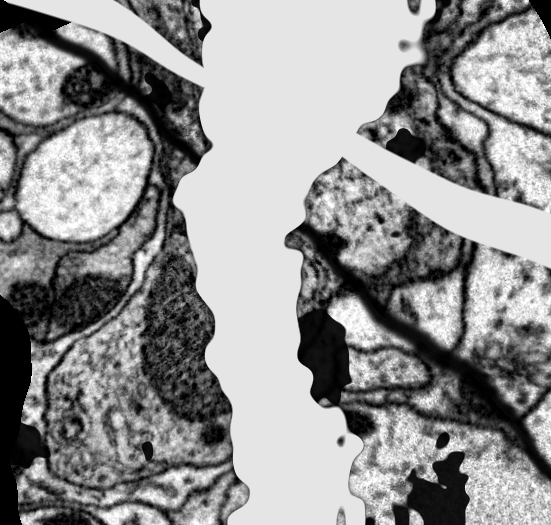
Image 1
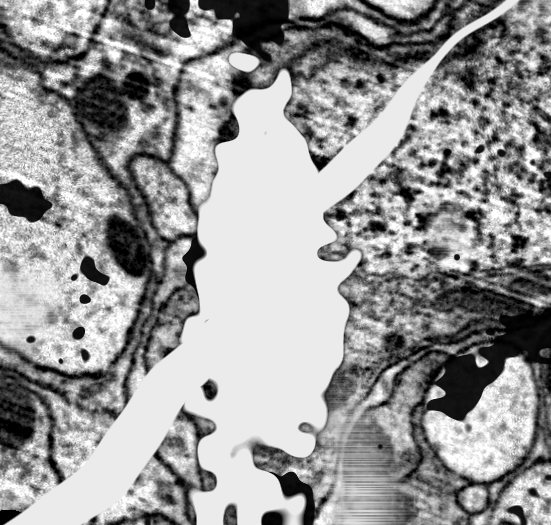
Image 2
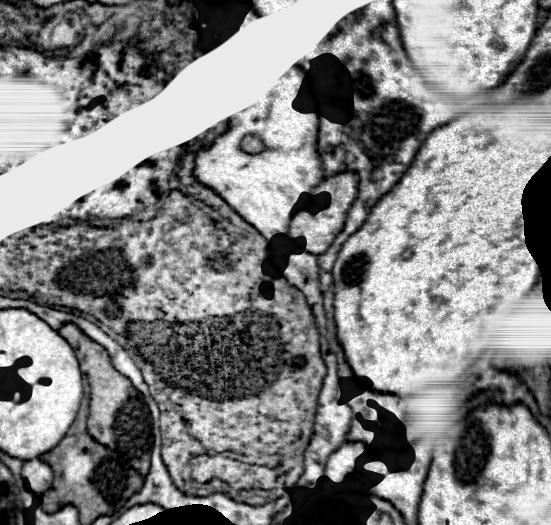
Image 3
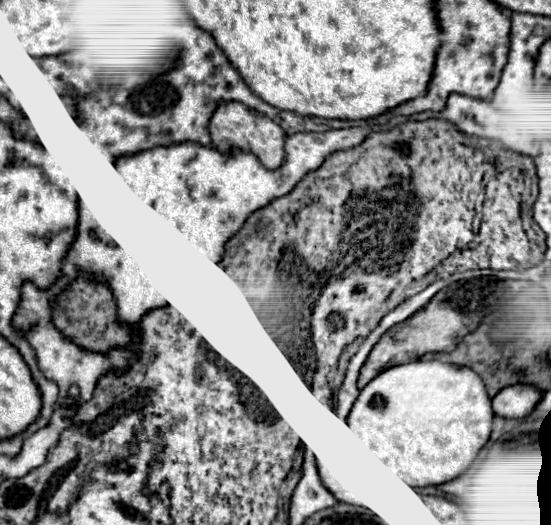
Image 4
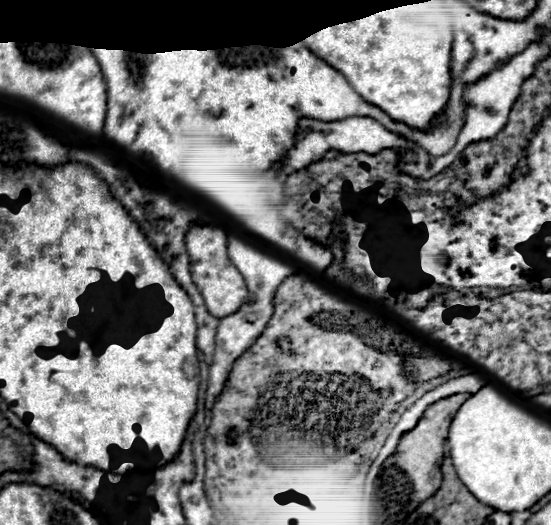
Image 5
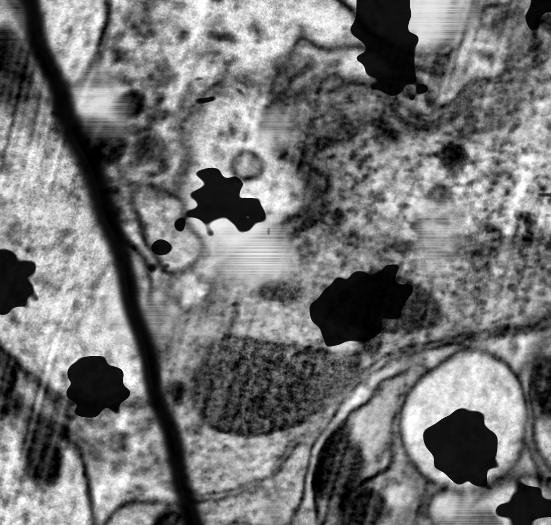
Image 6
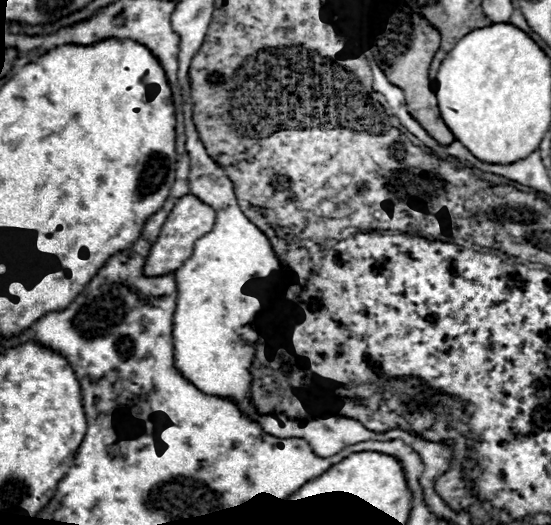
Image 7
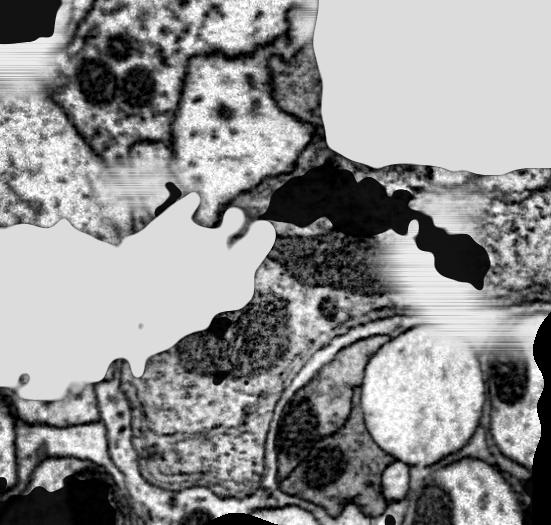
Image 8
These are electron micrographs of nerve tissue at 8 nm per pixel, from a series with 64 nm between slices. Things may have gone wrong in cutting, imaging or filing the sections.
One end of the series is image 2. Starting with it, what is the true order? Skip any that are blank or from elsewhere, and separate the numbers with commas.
2, 1, 7, 3, 6, 5, 8, 4

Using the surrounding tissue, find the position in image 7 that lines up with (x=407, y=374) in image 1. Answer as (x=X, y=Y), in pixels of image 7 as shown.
(x=156, y=259)

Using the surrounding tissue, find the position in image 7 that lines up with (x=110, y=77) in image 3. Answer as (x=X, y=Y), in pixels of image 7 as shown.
(x=352, y=338)

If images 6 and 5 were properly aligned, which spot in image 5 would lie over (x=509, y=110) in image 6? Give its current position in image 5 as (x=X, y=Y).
(x=506, y=170)

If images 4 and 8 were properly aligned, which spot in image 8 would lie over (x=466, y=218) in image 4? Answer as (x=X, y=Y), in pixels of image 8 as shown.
(x=214, y=421)

